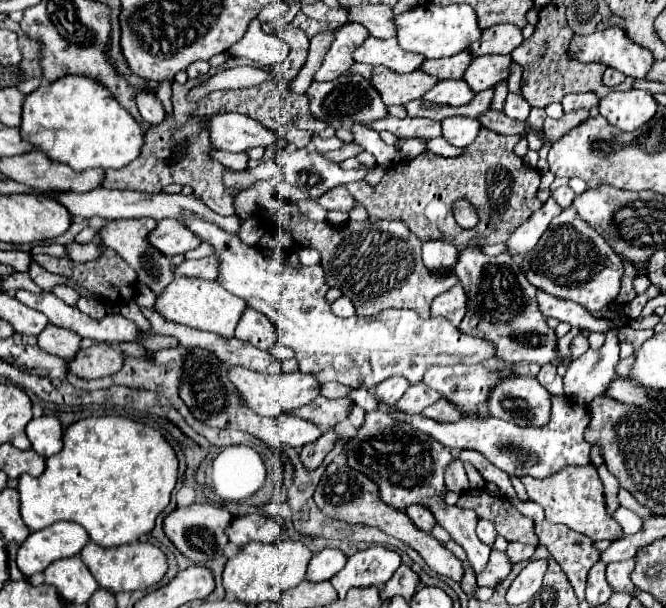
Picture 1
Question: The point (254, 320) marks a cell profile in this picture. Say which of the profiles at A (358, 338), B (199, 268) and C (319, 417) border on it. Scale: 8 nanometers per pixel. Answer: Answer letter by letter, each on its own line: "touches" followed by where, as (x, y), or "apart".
A: touches (266, 318)
B: apart
C: apart

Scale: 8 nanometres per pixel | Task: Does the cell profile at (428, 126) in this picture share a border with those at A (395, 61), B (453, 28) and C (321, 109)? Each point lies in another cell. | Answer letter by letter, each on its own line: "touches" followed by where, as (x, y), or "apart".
A: apart
B: apart
C: touches (375, 120)

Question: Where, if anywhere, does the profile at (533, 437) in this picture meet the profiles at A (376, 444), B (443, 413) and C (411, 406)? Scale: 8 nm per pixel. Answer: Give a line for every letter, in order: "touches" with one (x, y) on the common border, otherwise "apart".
A: touches (426, 434)
B: touches (439, 421)
C: touches (405, 412)

